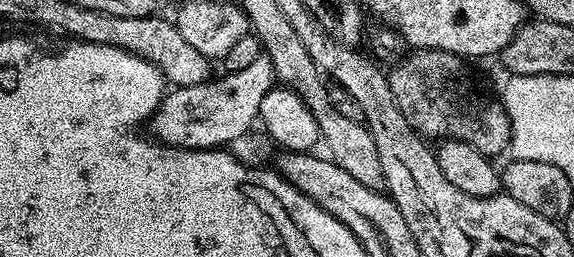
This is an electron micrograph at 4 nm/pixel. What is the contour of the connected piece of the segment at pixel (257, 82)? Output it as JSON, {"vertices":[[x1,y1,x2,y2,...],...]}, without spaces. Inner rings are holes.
{"vertices":[[260,54,255,56,253,62,245,66,245,69,224,77,224,80,218,78,206,80,197,86,172,87,149,118,149,125,151,124,152,130,155,131,154,139,158,143,168,144,174,148,223,148,230,146,233,138,248,135,252,131,251,123,254,125,259,119,261,98,265,98,265,94,276,83,271,59,266,54]]}

